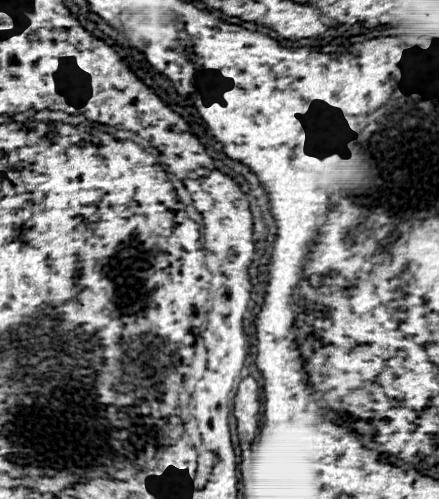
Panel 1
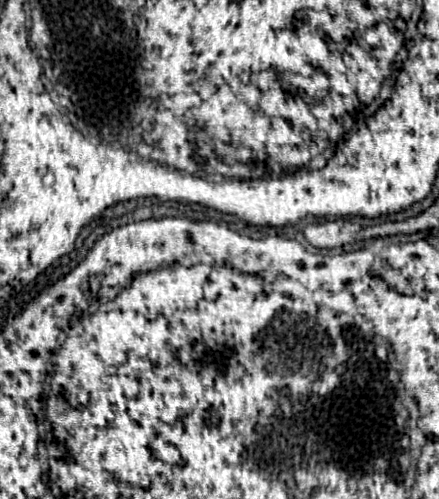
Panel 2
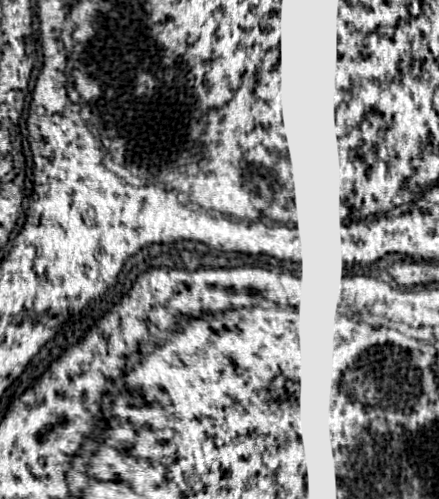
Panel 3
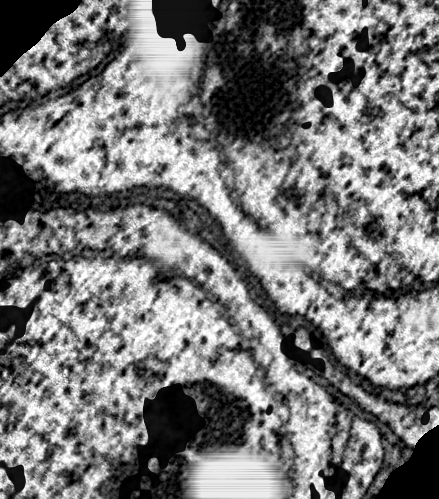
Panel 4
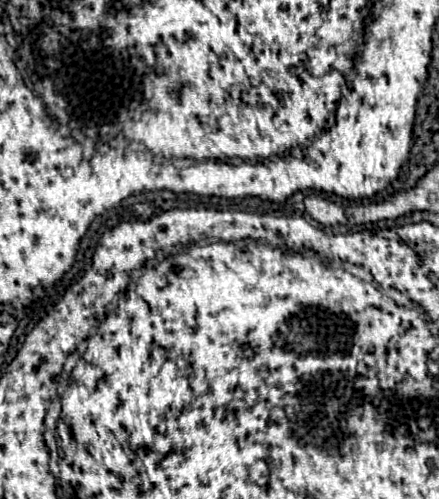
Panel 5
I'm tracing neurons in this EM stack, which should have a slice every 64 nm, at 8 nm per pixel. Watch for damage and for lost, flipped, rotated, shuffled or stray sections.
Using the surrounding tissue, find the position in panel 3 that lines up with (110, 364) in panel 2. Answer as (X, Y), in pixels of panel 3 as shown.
(186, 415)

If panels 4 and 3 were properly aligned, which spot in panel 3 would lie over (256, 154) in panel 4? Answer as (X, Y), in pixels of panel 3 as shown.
(195, 164)

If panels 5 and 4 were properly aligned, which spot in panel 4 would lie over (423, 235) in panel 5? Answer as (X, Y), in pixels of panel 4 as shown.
(368, 436)

